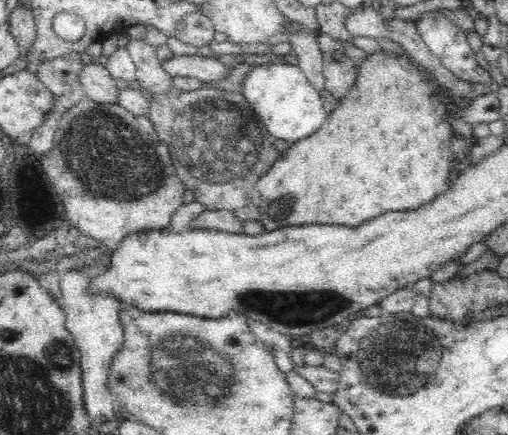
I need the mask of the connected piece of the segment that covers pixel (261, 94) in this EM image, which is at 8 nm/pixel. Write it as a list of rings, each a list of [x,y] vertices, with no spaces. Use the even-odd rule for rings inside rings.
[[[285,61],[271,62],[252,65],[250,71],[244,76],[241,83],[242,94],[256,111],[258,118],[268,129],[268,133],[275,139],[287,141],[289,145],[306,139],[316,132],[326,120],[328,113],[324,109],[324,104],[320,101],[318,91],[310,84],[308,77],[299,65],[290,64]]]

